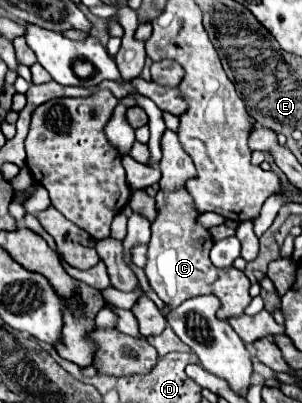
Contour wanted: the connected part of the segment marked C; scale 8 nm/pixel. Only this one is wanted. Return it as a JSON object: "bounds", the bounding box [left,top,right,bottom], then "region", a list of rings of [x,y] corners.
{"bounds":[144,130,252,318],"region":[[[164,130],[162,140],[162,160],[160,170],[162,178],[159,181],[159,190],[156,194],[158,204],[158,218],[152,222],[152,238],[148,244],[148,264],[144,268],[152,290],[162,298],[165,308],[161,310],[166,317],[170,310],[178,308],[184,300],[214,294],[220,298],[220,318],[232,318],[244,314],[246,306],[252,302],[250,296],[250,280],[244,272],[236,268],[216,268],[210,262],[210,248],[212,248],[212,236],[206,228],[196,224],[198,210],[192,204],[192,198],[186,190],[186,180],[190,176],[196,176],[196,168],[192,158],[184,152],[182,144],[178,142],[176,132]]]}

